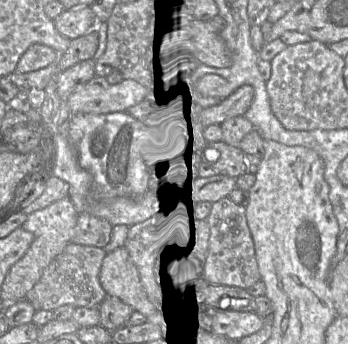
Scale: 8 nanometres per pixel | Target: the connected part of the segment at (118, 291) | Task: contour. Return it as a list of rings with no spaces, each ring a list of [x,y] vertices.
[[[125,246],[107,253],[99,279],[107,295],[118,297],[134,310],[148,316],[153,304],[145,294],[137,268]]]

